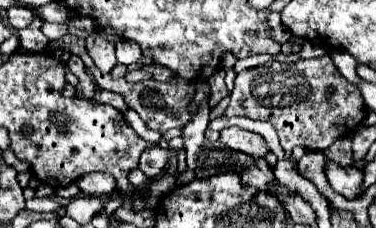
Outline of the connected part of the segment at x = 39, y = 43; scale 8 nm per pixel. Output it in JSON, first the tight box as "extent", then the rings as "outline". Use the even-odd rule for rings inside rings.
{"extent":[19,17,49,53],"outline":[[[37,17],[29,27],[25,27],[25,29],[19,31],[21,49],[25,49],[25,51],[29,51],[29,53],[43,53],[43,51],[45,51],[49,39],[41,33],[41,29],[39,29],[41,23],[43,23],[43,21]]]}

